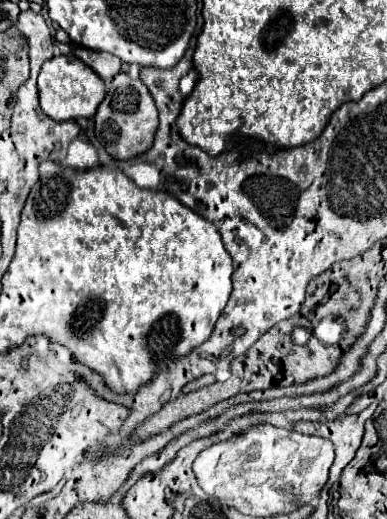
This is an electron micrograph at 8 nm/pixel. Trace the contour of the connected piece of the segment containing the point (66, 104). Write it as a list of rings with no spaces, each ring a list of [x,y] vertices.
[[[58,55],[42,65],[38,77],[38,91],[40,91],[42,111],[56,121],[68,121],[78,117],[94,117],[98,105],[106,95],[106,85],[100,79],[100,75],[92,71],[82,59],[74,55],[70,57]]]

